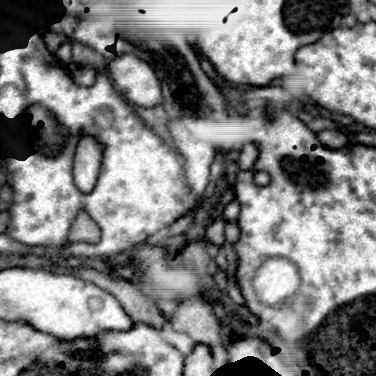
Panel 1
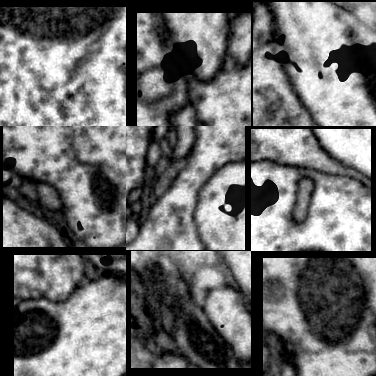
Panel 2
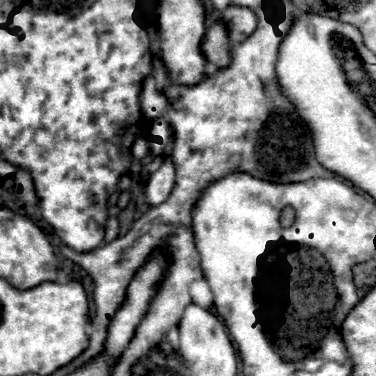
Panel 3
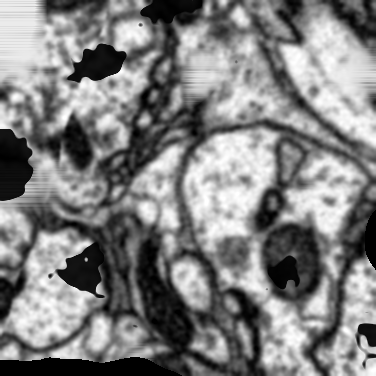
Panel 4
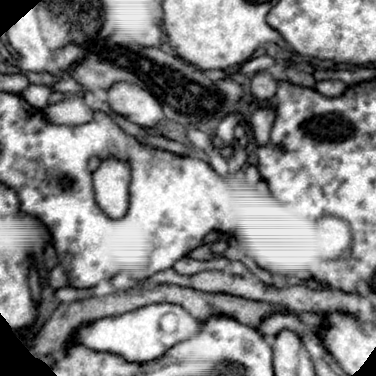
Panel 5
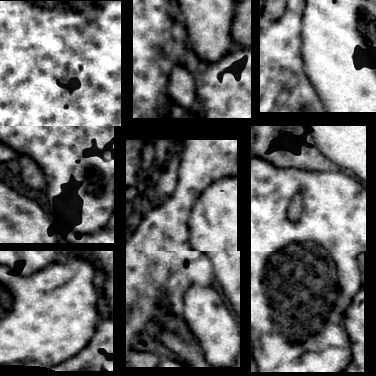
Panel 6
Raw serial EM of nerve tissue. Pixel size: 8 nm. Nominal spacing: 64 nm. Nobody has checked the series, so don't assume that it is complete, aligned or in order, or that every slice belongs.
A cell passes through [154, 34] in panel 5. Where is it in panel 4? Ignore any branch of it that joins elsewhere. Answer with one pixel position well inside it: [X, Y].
[130, 334]

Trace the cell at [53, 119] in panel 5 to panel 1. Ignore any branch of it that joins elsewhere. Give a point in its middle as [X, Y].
[84, 73]

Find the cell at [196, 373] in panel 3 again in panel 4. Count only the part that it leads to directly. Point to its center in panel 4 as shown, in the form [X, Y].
[192, 282]

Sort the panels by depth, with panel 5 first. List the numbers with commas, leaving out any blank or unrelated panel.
5, 1, 4, 2, 6, 3

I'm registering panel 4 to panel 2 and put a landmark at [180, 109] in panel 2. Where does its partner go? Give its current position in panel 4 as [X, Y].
[154, 60]

